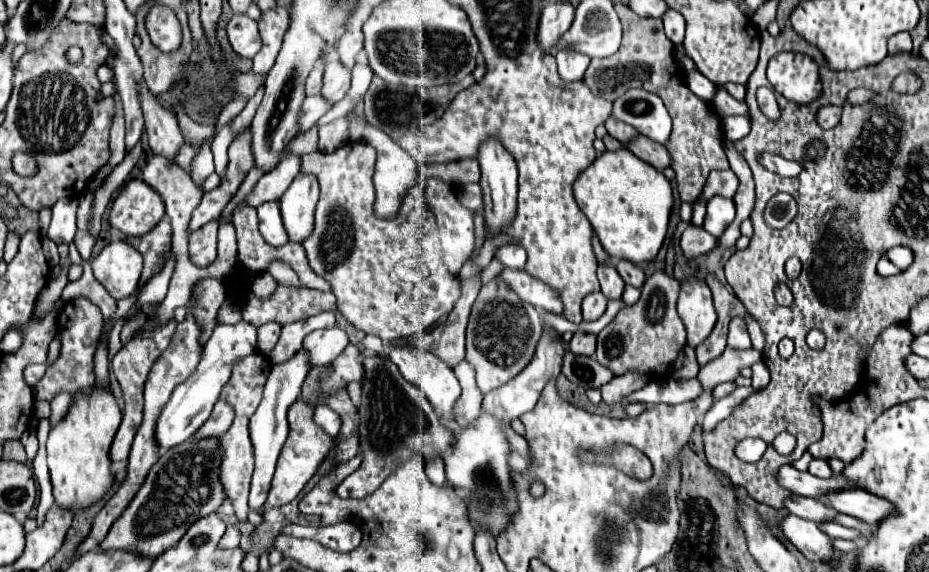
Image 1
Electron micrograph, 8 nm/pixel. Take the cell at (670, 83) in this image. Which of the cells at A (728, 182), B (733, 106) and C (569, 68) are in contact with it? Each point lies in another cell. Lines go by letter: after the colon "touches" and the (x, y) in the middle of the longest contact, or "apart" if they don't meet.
A: touches (707, 178)
B: touches (715, 111)
C: touches (586, 69)

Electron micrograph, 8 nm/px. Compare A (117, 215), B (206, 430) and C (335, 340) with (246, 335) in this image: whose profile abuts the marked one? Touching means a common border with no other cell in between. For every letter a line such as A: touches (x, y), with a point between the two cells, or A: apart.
A: apart
B: touches (206, 419)
C: apart

